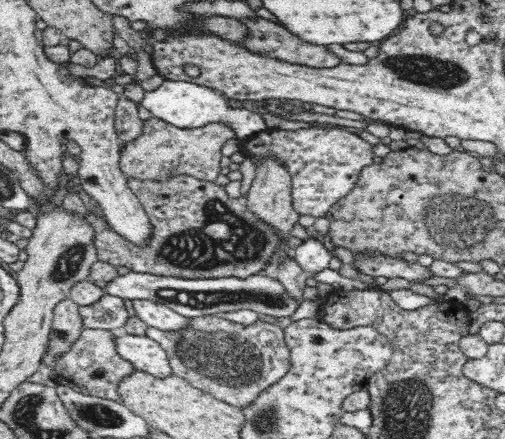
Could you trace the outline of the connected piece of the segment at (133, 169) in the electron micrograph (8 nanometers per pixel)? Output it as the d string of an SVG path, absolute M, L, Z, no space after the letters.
M159 118L144 120L144 130L138 138L121 142L120 169L126 178L165 181L172 175L183 174L212 182L222 168L220 150L232 138L236 139L236 131L226 123L211 122L200 128L183 129Z

